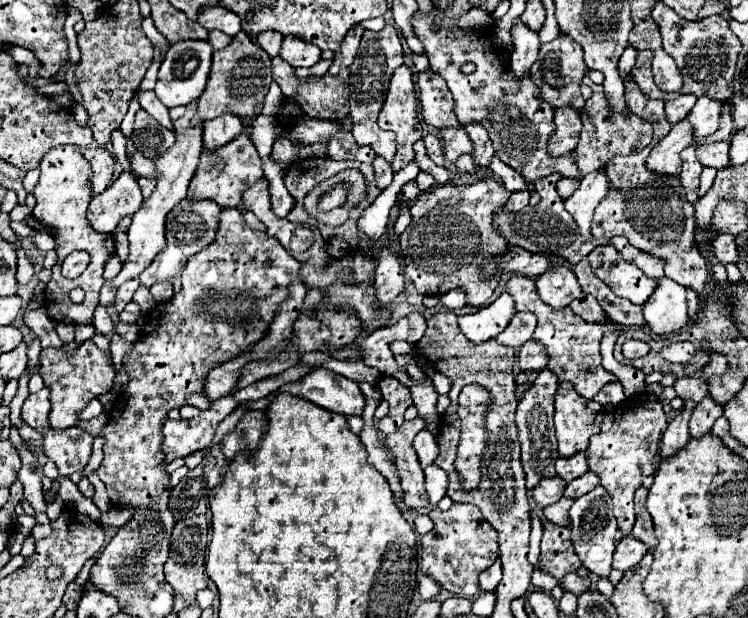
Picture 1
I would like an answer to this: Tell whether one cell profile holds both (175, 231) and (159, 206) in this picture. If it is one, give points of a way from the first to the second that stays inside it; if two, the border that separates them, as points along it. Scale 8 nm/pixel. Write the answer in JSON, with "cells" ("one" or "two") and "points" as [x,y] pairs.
{"cells":"two","points":[[139,278],[140,273],[152,264],[157,254],[166,246],[167,214],[178,203],[181,203],[188,197]]}

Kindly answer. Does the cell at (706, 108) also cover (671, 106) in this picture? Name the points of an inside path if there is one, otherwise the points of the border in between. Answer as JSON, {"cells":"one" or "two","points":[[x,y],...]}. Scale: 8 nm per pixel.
{"cells":"two","points":[[686,118],[687,114],[690,113],[690,111],[694,108],[694,105],[696,104],[696,101],[699,98]]}

